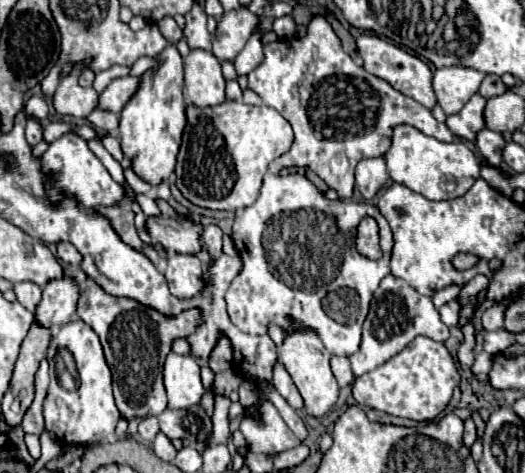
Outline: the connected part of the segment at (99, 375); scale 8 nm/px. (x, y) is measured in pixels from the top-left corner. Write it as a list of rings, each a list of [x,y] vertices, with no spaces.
[[[80,319],[56,327],[46,357],[50,363],[50,387],[44,401],[46,431],[54,433],[62,445],[90,445],[114,435],[120,411],[112,397],[112,373],[94,329]]]

